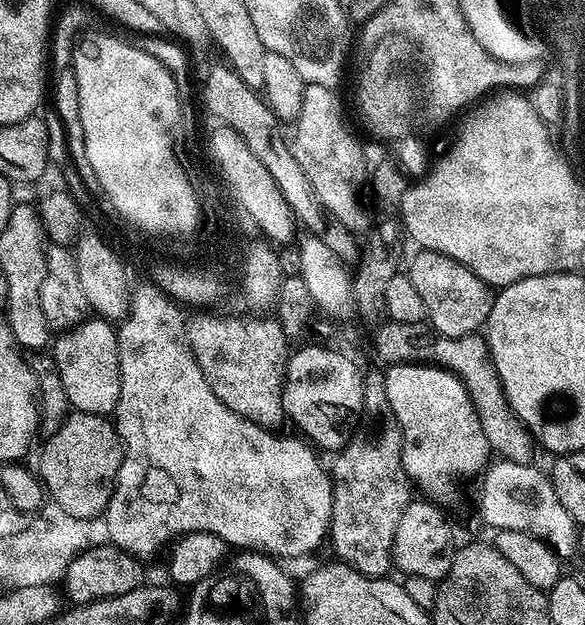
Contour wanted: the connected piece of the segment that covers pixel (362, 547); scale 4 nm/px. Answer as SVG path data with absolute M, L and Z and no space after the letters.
M384 372L363 373L364 377L364 415L355 434L345 448L339 449L336 456L330 460L330 475L332 478L332 513L328 535L330 545L336 551L335 559L341 564L348 564L364 576L382 578L382 570L391 573L394 568L392 547L394 536L398 530L398 522L402 522L402 514L406 506L414 499L413 481L408 479L404 463L400 455L404 452L404 439L392 413L390 398L386 394Z

